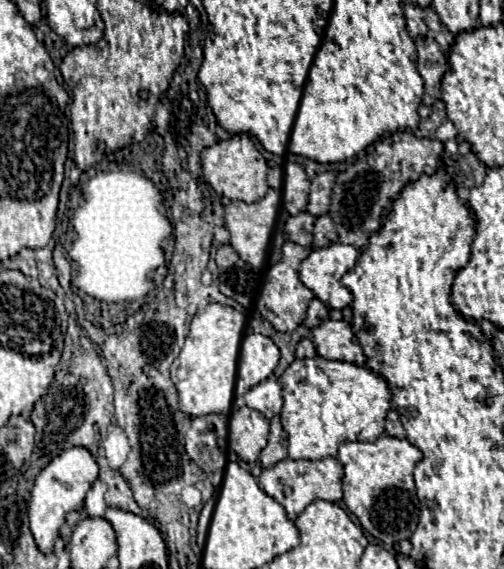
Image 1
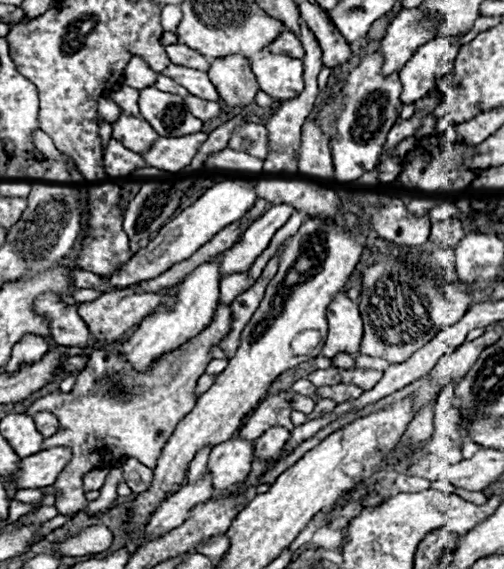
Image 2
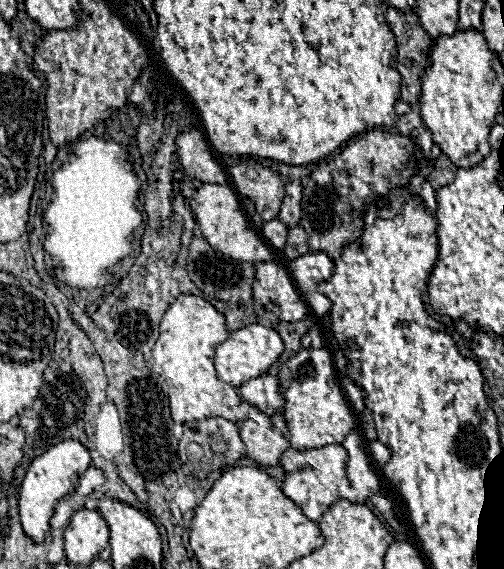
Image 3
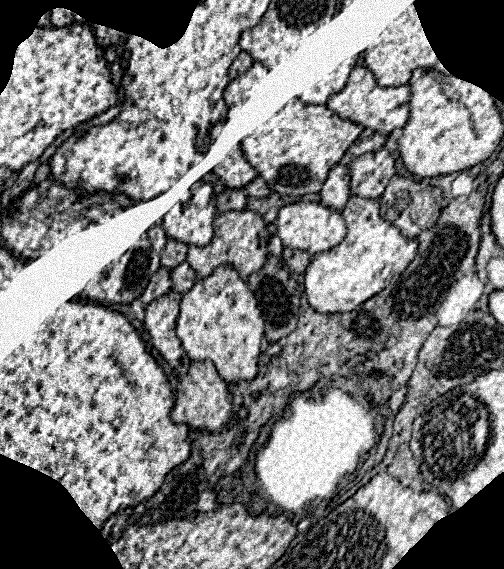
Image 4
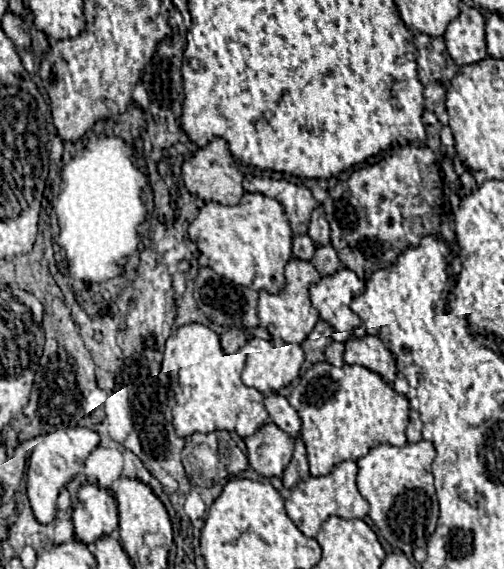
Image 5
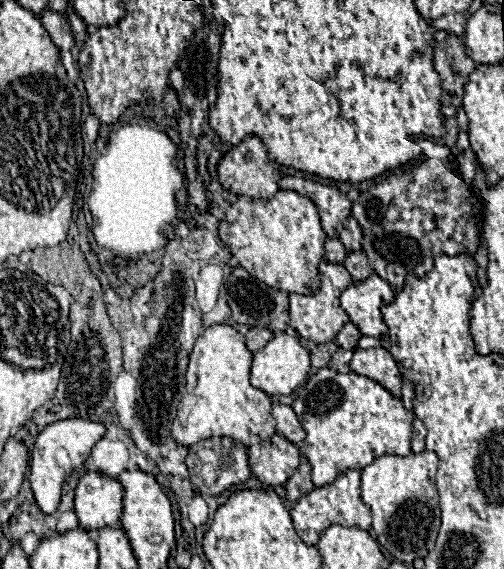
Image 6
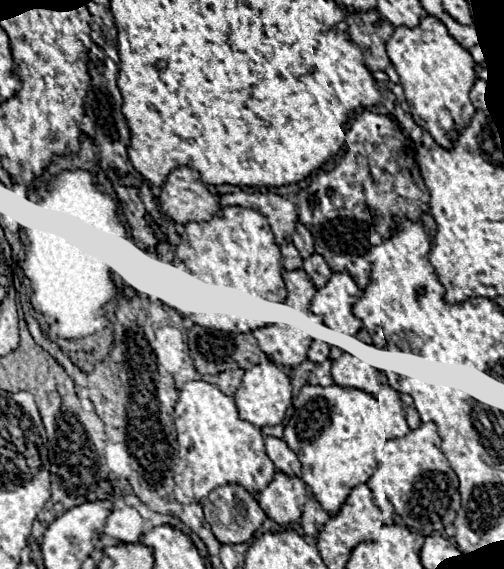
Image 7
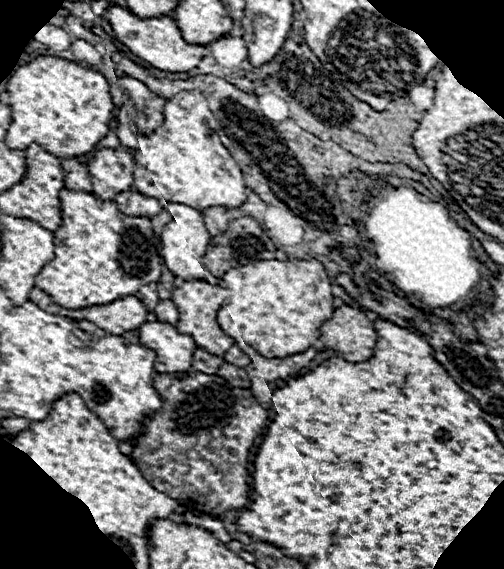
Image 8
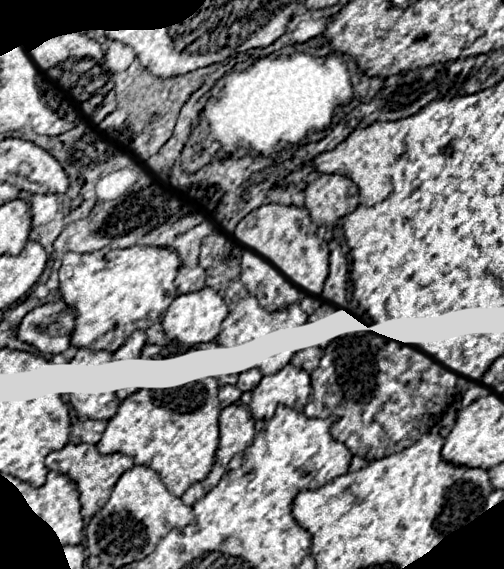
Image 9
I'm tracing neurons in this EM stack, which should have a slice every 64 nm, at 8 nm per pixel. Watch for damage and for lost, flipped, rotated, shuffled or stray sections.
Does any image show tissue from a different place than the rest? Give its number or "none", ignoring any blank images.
2

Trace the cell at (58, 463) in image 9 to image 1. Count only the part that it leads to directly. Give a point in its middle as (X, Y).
(295, 483)

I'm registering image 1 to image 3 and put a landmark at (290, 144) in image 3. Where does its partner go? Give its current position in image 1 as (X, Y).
(315, 145)

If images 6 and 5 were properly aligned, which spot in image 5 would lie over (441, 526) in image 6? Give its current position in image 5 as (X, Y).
(439, 517)

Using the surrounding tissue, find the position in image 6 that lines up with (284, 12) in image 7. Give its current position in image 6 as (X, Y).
(380, 4)

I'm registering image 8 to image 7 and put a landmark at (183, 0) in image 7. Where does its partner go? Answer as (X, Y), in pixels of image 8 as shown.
(462, 505)

